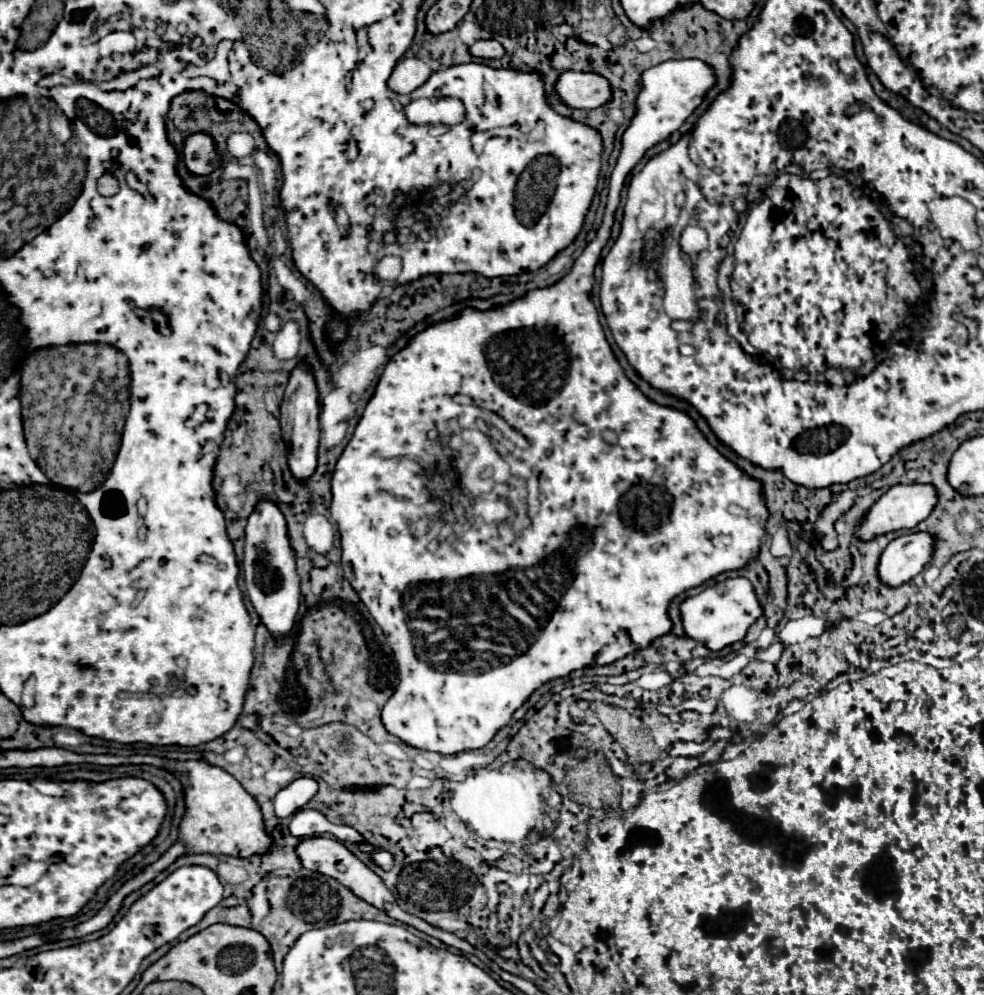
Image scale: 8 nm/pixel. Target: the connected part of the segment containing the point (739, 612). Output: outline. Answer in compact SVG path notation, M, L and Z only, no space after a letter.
M727 578L717 582L697 596L689 596L679 606L685 636L703 642L709 650L721 650L733 642L743 640L749 626L763 614L755 590L747 578Z

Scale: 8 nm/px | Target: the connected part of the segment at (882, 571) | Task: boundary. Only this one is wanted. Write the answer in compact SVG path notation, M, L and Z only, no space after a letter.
M925 532L903 534L891 540L889 546L883 550L877 566L881 584L897 588L909 582L931 560L931 548L933 536Z

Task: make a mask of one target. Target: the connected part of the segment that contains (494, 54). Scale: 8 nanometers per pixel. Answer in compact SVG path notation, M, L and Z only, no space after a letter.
M477 40L469 48L469 52L471 52L471 56L483 58L483 60L487 60L487 58L501 58L505 54L503 46L497 40Z

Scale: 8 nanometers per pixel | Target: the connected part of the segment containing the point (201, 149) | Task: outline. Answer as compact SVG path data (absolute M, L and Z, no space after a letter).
M203 132L191 134L183 146L183 162L191 174L209 176L215 168L219 168L219 156L215 152L213 138Z

